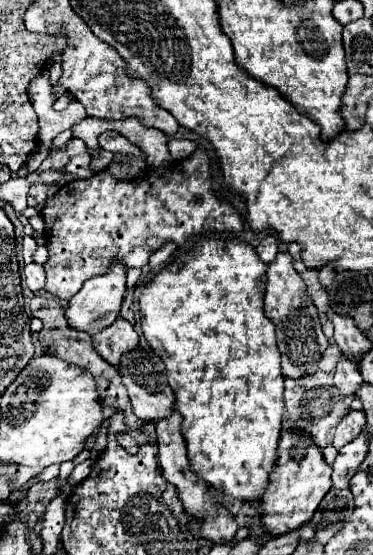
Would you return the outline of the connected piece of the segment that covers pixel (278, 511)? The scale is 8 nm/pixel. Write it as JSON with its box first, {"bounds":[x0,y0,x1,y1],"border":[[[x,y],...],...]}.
{"bounds":[260,431,332,537],"border":[[[286,431],[278,445],[278,461],[268,477],[268,487],[260,495],[260,521],[270,537],[280,537],[288,531],[300,529],[312,519],[320,501],[332,487],[332,467],[324,461],[320,449],[306,433]]]}

